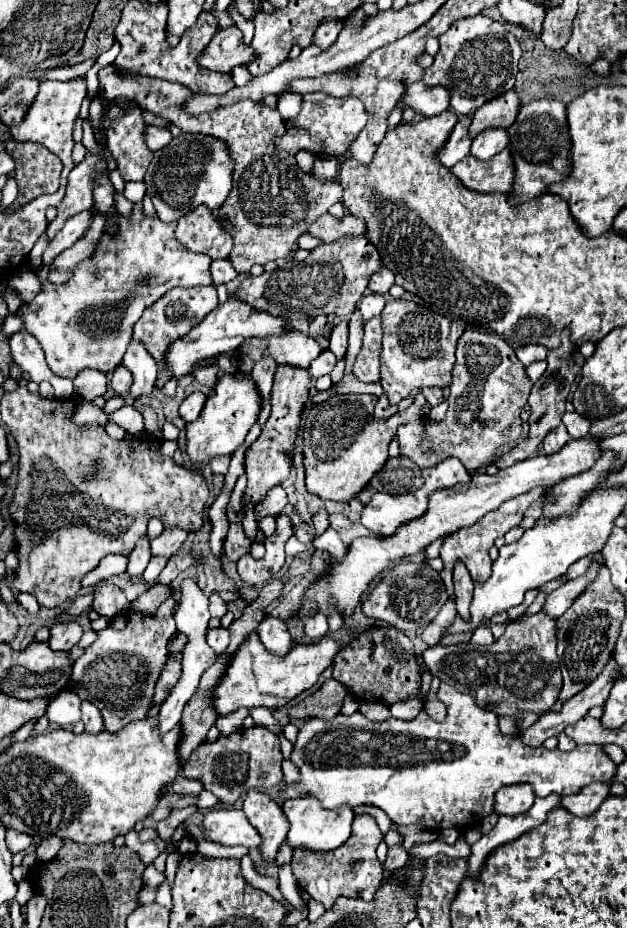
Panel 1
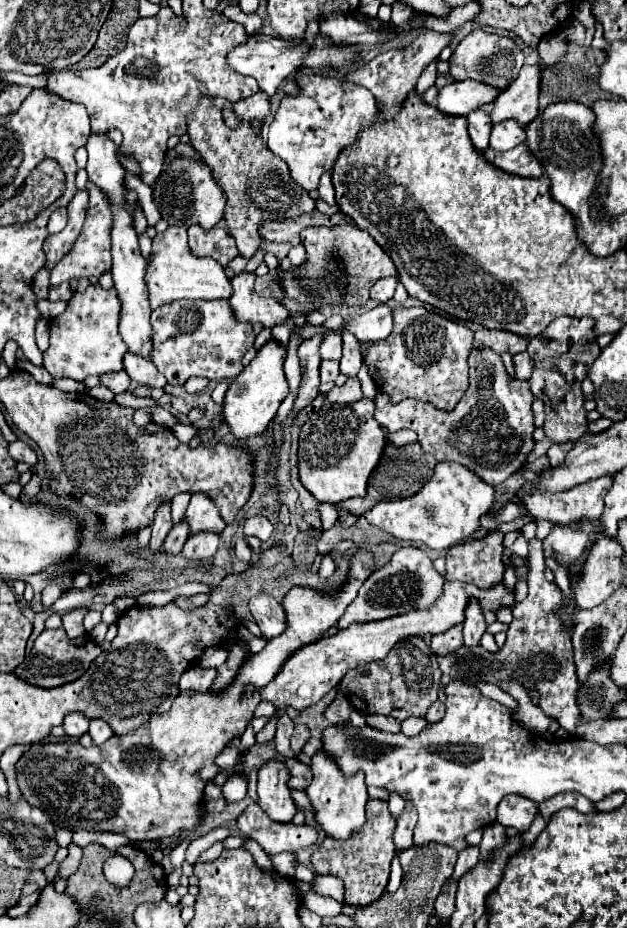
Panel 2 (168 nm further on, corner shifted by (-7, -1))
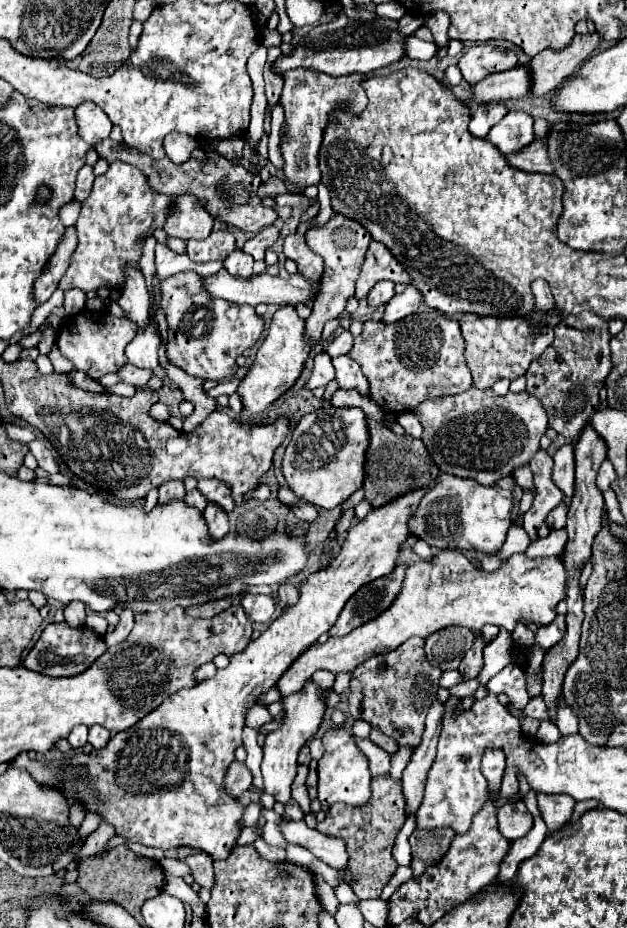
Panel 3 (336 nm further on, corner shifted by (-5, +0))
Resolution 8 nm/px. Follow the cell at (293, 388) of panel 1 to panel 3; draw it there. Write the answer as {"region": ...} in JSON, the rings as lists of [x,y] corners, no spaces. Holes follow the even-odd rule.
{"region":[[[333,214],[327,224],[319,226],[319,228],[311,228],[305,234],[305,238],[307,238],[309,248],[313,252],[317,252],[319,256],[323,256],[323,260],[325,260],[321,290],[319,290],[319,296],[315,298],[313,314],[307,318],[307,334],[315,346],[317,340],[321,338],[321,330],[323,330],[325,322],[339,316],[345,310],[347,298],[355,294],[355,280],[359,276],[359,270],[365,260],[365,252],[373,238],[359,222],[355,222],[347,216],[341,216],[341,214]]]}

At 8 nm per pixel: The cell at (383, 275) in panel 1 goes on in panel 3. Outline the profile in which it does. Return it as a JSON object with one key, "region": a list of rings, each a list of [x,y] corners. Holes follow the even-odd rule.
{"region":[[[379,282],[379,284],[375,284],[371,288],[371,292],[367,294],[367,304],[371,308],[379,308],[379,306],[387,304],[393,298],[393,294],[395,294],[393,292],[393,286],[395,284],[391,284],[391,282]]]}

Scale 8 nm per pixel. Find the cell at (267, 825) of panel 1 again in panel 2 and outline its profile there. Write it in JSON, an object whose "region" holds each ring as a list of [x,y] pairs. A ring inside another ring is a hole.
{"region":[[[273,761],[273,765],[265,765],[265,769],[259,769],[257,803],[267,813],[267,817],[277,823],[289,823],[297,813],[297,807],[289,795],[287,779],[289,771],[279,761]]]}

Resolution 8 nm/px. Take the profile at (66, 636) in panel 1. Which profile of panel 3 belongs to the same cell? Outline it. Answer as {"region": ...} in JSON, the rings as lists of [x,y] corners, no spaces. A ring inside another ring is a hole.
{"region":[[[71,602],[65,606],[65,622],[73,628],[85,624],[85,604],[83,602]]]}

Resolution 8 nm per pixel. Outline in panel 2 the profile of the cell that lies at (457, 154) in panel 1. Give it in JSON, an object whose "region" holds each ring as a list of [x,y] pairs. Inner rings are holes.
{"region":[[[477,109],[477,111],[471,111],[467,119],[469,119],[469,137],[473,141],[473,147],[481,153],[489,147],[489,133],[491,133],[489,113]]]}

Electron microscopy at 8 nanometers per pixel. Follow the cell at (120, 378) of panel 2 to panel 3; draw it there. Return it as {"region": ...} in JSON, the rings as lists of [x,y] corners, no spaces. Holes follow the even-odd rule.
{"region":[[[127,364],[127,366],[123,366],[123,370],[119,370],[119,376],[127,384],[143,388],[143,386],[147,386],[149,378],[153,376],[153,370],[145,370],[145,368],[137,368],[133,364]]]}

